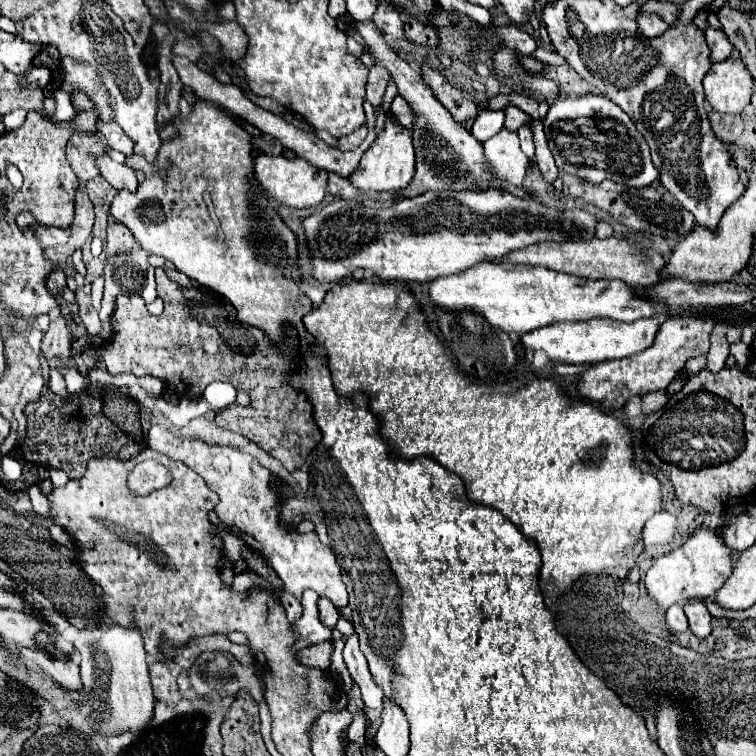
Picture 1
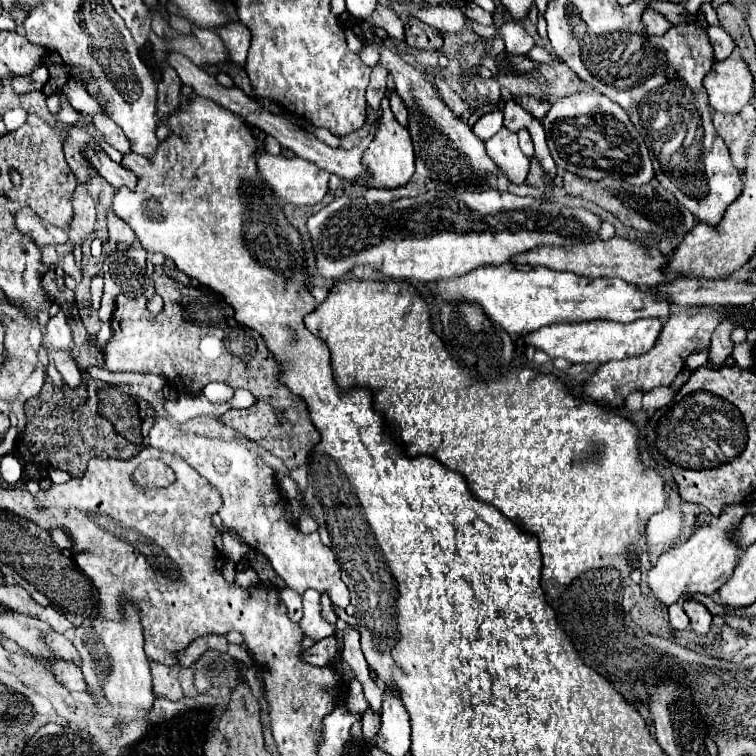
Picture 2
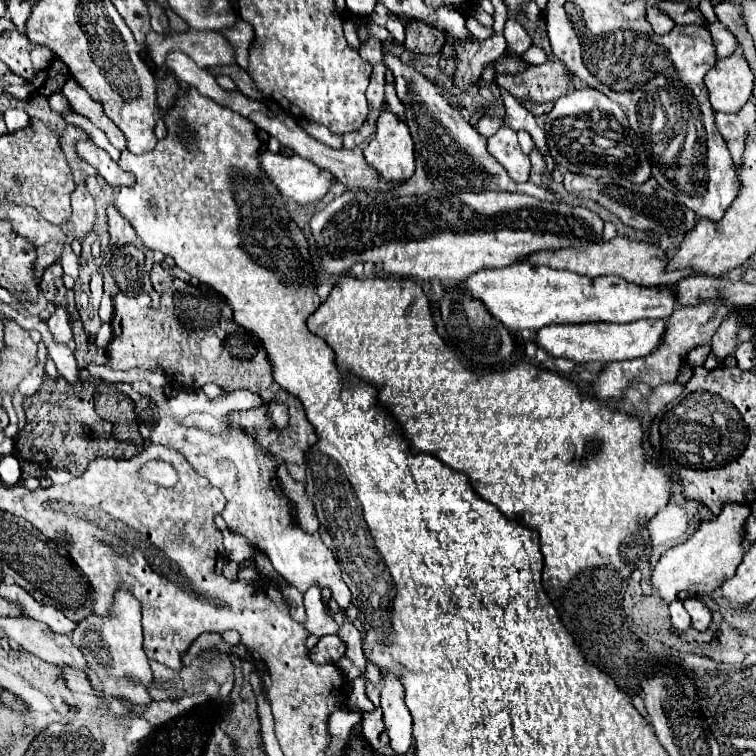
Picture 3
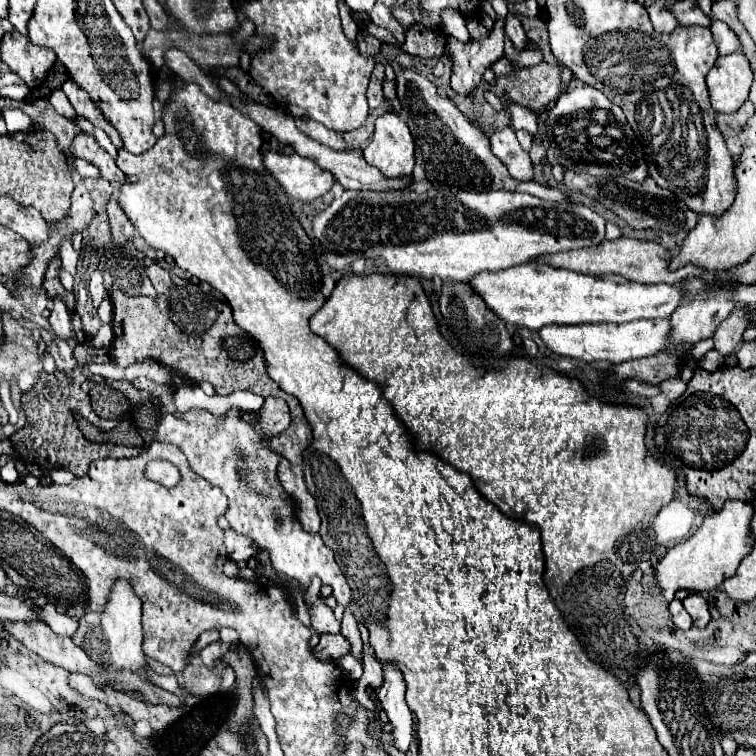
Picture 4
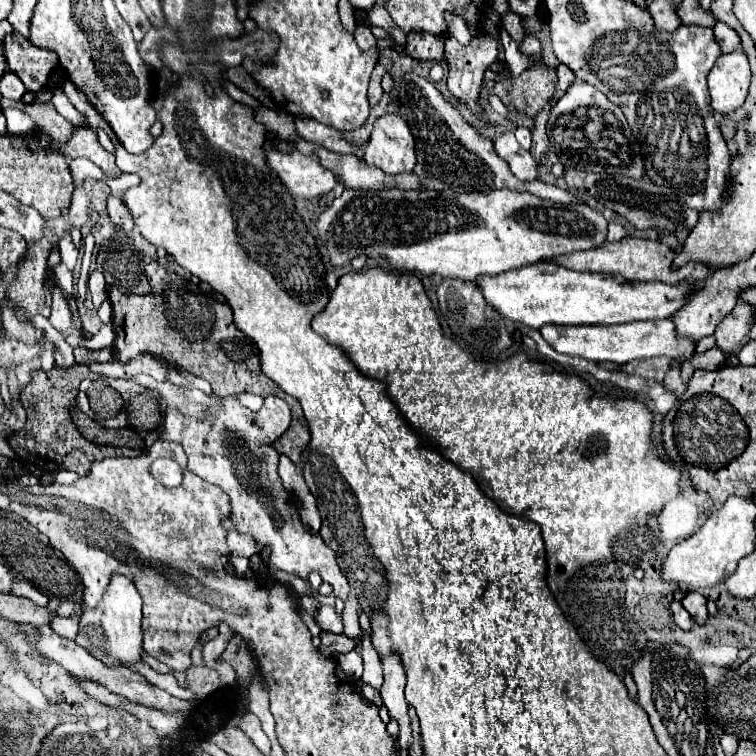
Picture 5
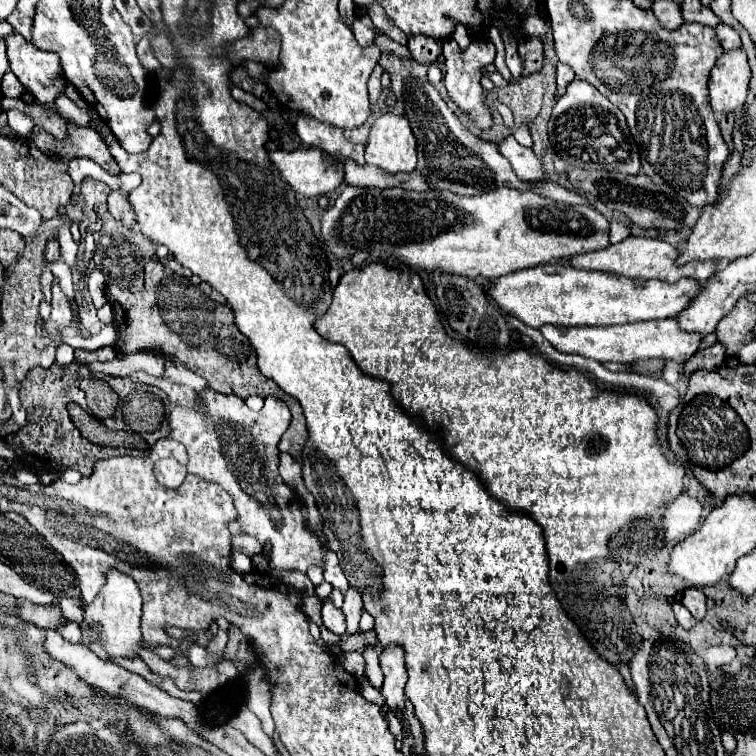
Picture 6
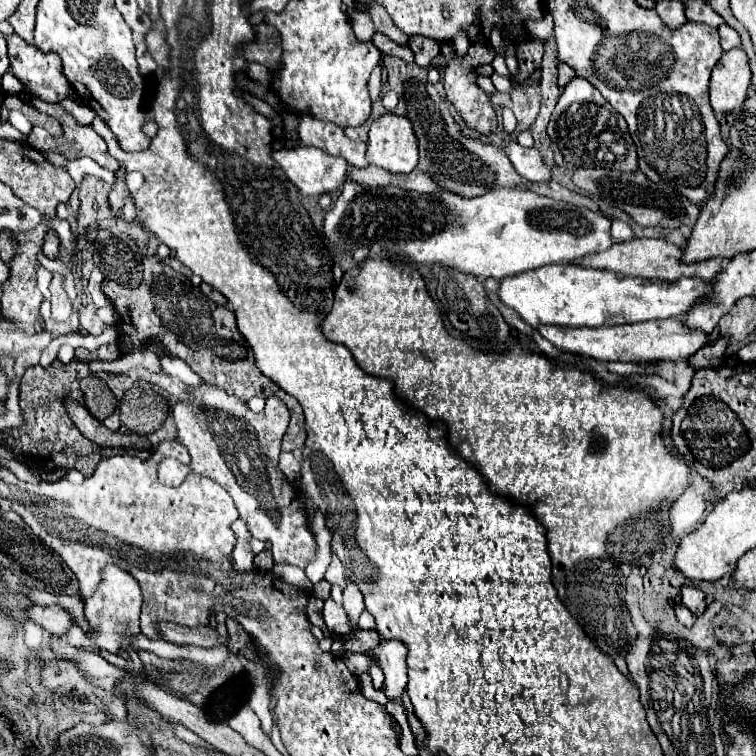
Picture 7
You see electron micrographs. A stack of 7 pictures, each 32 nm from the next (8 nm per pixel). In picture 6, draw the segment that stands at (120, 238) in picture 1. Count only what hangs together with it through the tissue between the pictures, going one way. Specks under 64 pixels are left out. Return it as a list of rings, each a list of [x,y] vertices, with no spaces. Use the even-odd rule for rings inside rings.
[[[112,190],[110,194],[108,194],[108,210],[110,210],[110,214],[116,218],[116,220],[120,220],[124,226],[132,226],[132,224],[136,224],[136,214],[134,214],[134,210],[132,210],[132,206],[130,206],[130,202],[128,202],[128,194],[126,192],[122,192],[122,190]]]

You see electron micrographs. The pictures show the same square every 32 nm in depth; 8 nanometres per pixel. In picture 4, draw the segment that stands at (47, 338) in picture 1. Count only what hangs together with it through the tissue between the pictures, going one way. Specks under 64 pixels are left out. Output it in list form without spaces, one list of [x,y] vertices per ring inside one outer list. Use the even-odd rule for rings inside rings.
[[[56,296],[52,302],[54,302],[54,308],[52,308],[52,314],[48,318],[50,320],[50,326],[52,326],[52,330],[58,336],[62,336],[64,340],[68,340],[70,334],[72,334],[72,318],[70,318],[70,312],[68,312],[68,308],[66,308],[66,304],[64,304],[62,298]]]

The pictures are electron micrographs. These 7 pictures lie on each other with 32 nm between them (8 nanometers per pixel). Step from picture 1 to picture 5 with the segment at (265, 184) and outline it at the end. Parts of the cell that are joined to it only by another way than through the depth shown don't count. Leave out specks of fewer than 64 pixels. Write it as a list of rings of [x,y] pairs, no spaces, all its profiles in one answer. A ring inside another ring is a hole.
[[[278,150],[268,152],[268,164],[286,184],[294,198],[318,198],[334,190],[340,178],[320,164],[320,158],[314,154],[302,154],[294,150],[292,154],[284,154]]]

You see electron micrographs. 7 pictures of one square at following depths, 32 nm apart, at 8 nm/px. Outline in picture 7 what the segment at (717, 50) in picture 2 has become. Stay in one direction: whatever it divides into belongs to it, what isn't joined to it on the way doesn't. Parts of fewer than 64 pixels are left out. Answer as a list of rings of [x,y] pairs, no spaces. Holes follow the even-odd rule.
[[[722,24],[722,26],[718,28],[718,32],[720,32],[720,44],[722,44],[724,50],[740,48],[740,34],[738,34],[734,28],[730,28],[728,24]]]

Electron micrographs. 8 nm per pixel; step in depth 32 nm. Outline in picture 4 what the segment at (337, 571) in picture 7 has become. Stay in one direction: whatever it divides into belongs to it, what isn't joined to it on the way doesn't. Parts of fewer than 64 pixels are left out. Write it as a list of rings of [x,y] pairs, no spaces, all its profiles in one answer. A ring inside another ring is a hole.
[[[274,396],[266,398],[264,406],[256,414],[256,422],[252,424],[246,422],[242,414],[244,410],[230,408],[224,416],[218,418],[216,430],[186,422],[178,414],[166,414],[156,428],[156,440],[180,446],[190,462],[190,468],[210,484],[222,488],[230,502],[226,520],[236,532],[250,536],[262,550],[268,550],[272,568],[276,572],[300,580],[304,588],[310,586],[312,576],[320,576],[324,584],[334,588],[334,598],[346,606],[350,598],[350,586],[346,584],[334,560],[334,552],[322,542],[320,534],[302,530],[302,524],[296,516],[296,502],[284,492],[276,476],[280,456],[262,446],[262,438],[278,436],[288,428],[288,404]]]

